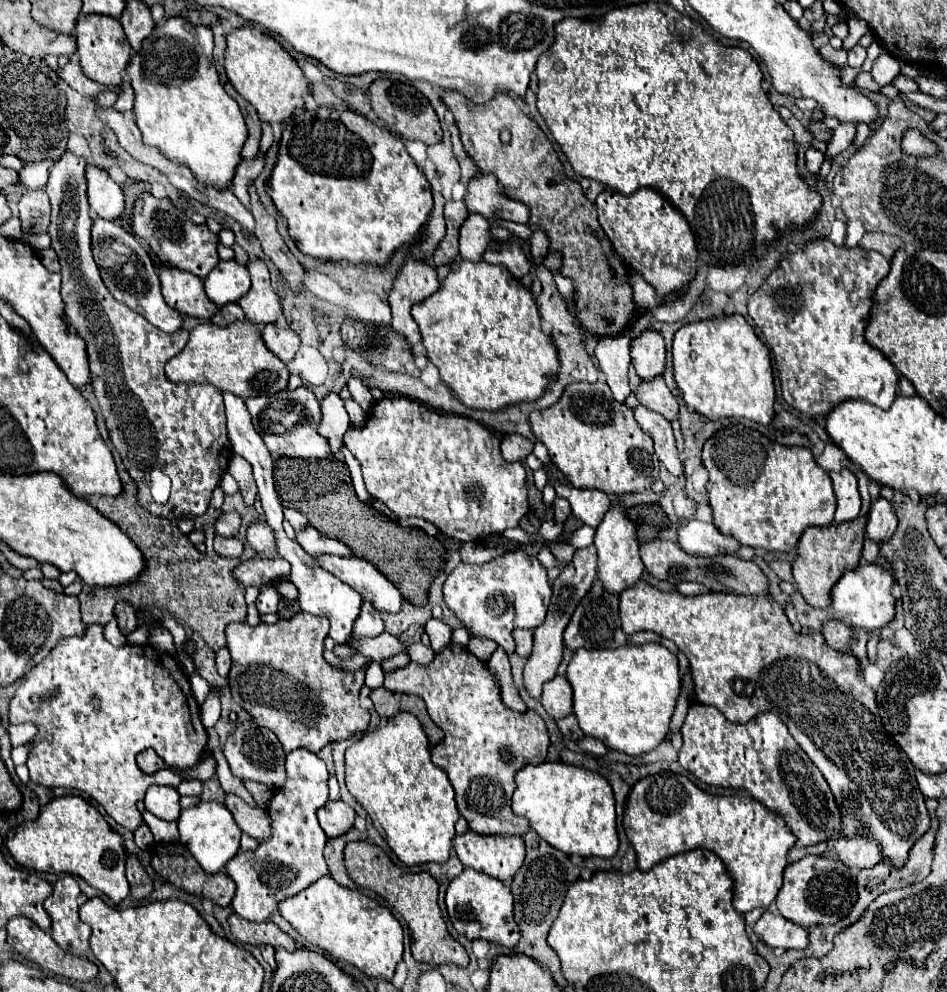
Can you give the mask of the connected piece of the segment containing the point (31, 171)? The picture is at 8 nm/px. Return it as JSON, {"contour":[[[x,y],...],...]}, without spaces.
{"contour":[[[43,159],[37,163],[29,163],[27,167],[23,167],[18,171],[19,183],[17,186],[28,187],[32,190],[37,190],[47,185],[49,179],[49,167],[51,167],[51,159]]]}

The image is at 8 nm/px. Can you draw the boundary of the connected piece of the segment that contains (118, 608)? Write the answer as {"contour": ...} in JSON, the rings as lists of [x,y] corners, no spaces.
{"contour":[[[117,601],[115,605],[115,619],[123,635],[129,635],[133,629],[137,629],[137,617],[135,609],[127,601]]]}

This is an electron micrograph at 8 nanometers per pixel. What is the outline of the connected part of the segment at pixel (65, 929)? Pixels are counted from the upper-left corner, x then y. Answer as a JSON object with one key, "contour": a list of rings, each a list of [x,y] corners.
{"contour":[[[65,875],[53,885],[53,893],[45,899],[45,911],[53,921],[51,935],[59,947],[73,955],[85,955],[89,951],[91,929],[79,919],[79,885],[75,877]]]}

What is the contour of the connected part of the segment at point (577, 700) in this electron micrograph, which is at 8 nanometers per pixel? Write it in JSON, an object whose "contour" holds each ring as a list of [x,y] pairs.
{"contour":[[[661,643],[623,645],[617,649],[579,649],[567,667],[573,687],[573,711],[585,735],[601,739],[609,749],[643,755],[669,735],[671,715],[681,691],[679,659]]]}

